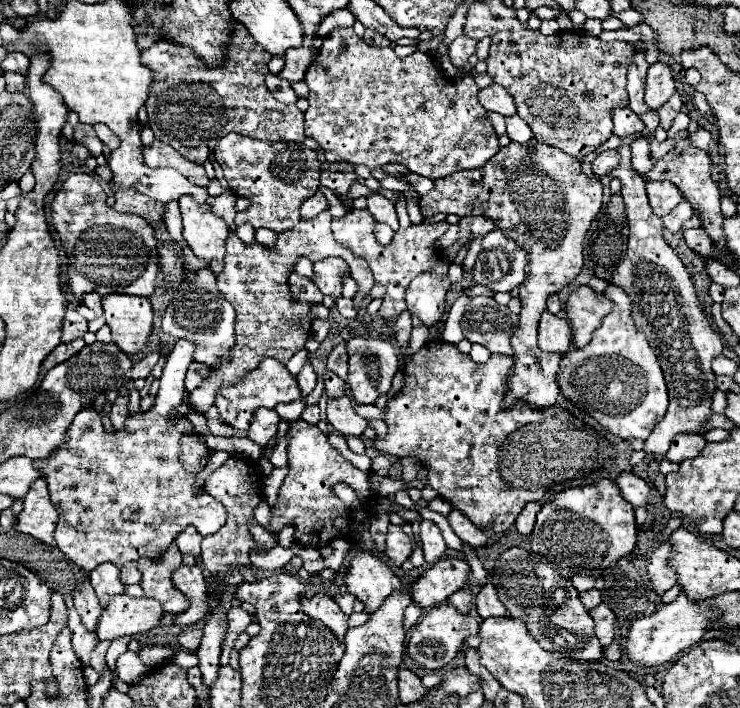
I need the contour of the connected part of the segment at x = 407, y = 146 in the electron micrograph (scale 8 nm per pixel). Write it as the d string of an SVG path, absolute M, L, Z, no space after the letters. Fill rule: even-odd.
M335 28L323 40L317 60L305 74L305 84L309 86L305 134L319 142L327 162L347 160L371 170L395 162L403 164L409 172L437 180L465 168L479 168L499 150L499 136L487 110L477 102L479 88L473 76L467 74L461 82L453 84L439 70L435 58L419 50L399 58L391 46L377 48L367 44L353 28Z

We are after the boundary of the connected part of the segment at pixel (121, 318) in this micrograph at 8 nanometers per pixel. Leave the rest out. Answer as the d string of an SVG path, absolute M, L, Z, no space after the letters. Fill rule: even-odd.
M109 294L103 298L105 322L111 328L113 342L125 354L139 354L151 336L155 310L149 298Z

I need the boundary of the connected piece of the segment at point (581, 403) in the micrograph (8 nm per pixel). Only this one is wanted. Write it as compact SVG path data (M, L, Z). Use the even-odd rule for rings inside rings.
M613 284L605 290L605 296L613 300L613 312L603 318L603 324L593 332L593 338L585 348L581 350L573 348L563 356L557 382L559 382L561 394L571 398L581 410L595 416L599 424L607 428L611 434L623 440L633 440L633 438L645 440L655 428L655 424L659 424L667 412L667 386L665 386L655 352L649 348L647 338L641 332L637 332L633 326L629 296L619 286L613 286Z

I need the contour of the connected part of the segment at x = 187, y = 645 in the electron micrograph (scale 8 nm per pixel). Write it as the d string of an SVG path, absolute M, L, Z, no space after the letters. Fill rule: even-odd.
M183 628L177 634L177 642L181 644L181 648L185 648L189 652L195 652L197 646L201 644L201 630L199 628Z

